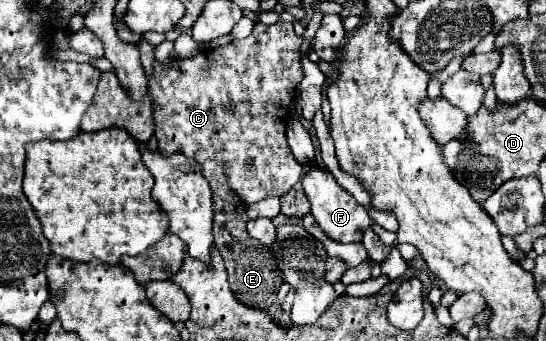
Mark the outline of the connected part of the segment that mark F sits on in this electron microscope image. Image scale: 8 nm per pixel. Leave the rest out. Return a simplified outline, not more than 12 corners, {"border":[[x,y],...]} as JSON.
{"border":[[321,164],[301,188],[319,228],[339,242],[361,242],[367,210]]}

